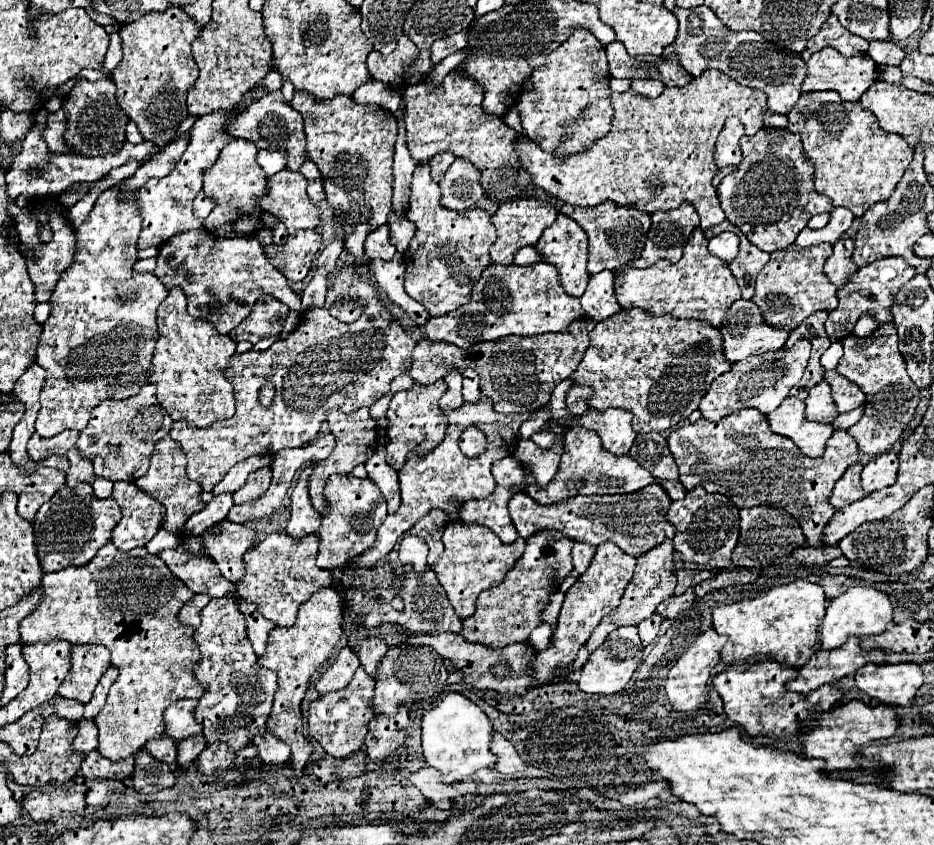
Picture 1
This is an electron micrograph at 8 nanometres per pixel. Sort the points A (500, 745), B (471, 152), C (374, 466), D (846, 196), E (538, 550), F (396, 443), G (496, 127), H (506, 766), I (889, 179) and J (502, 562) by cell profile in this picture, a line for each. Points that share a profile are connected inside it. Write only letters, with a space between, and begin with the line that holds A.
A H
B G
C
D I
E
F
J

